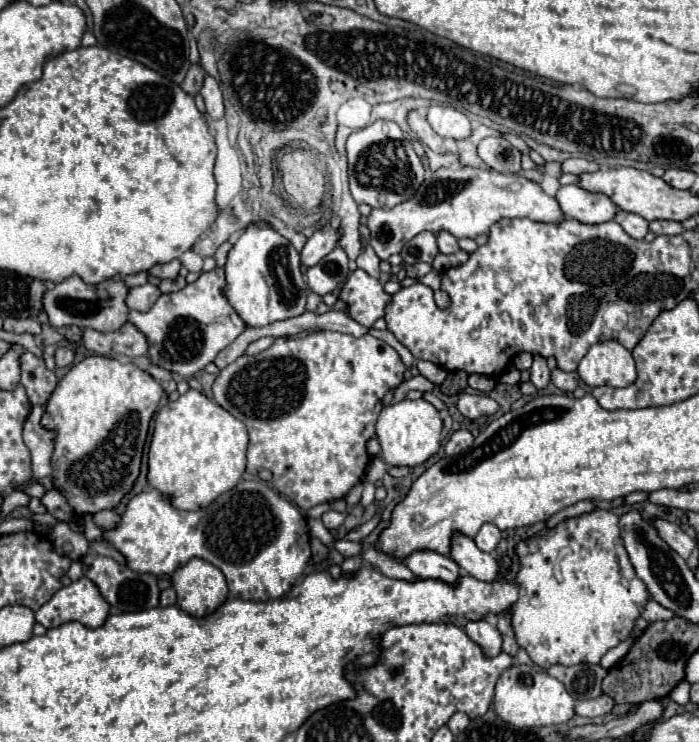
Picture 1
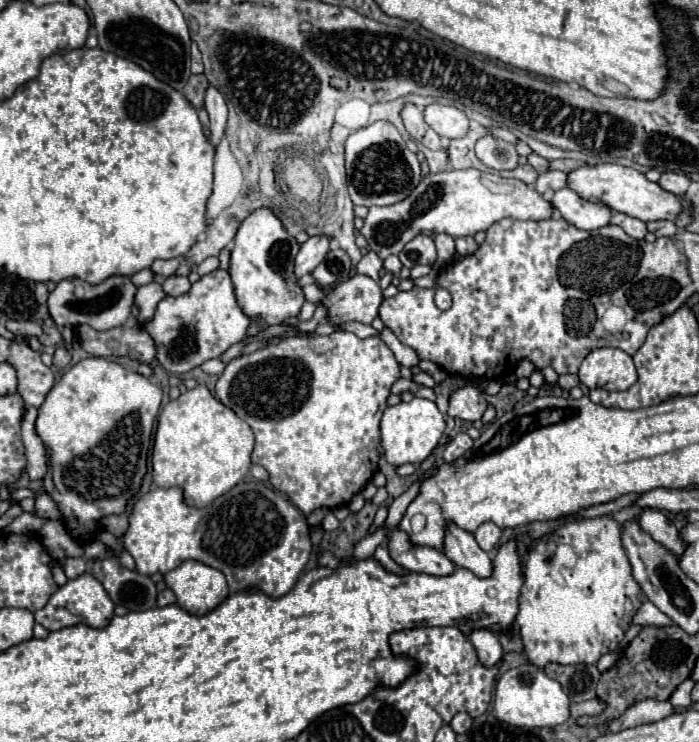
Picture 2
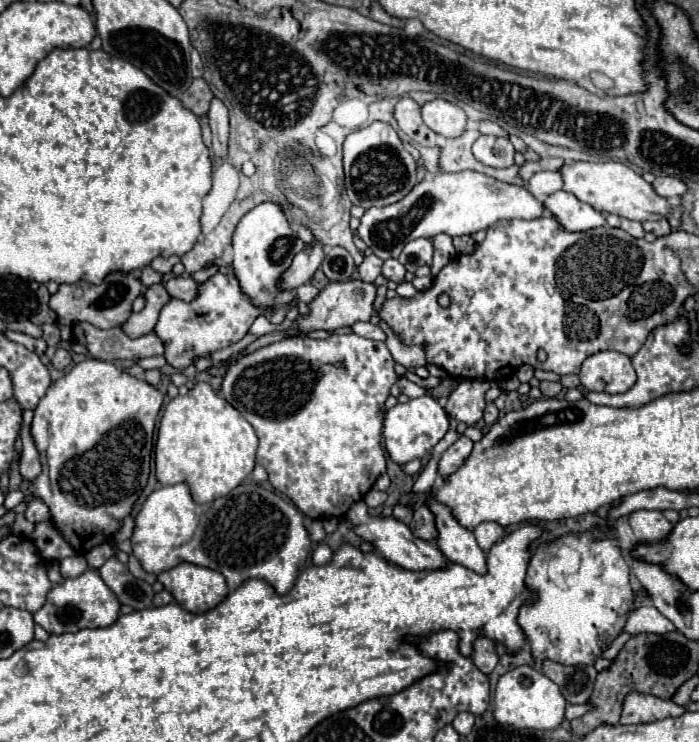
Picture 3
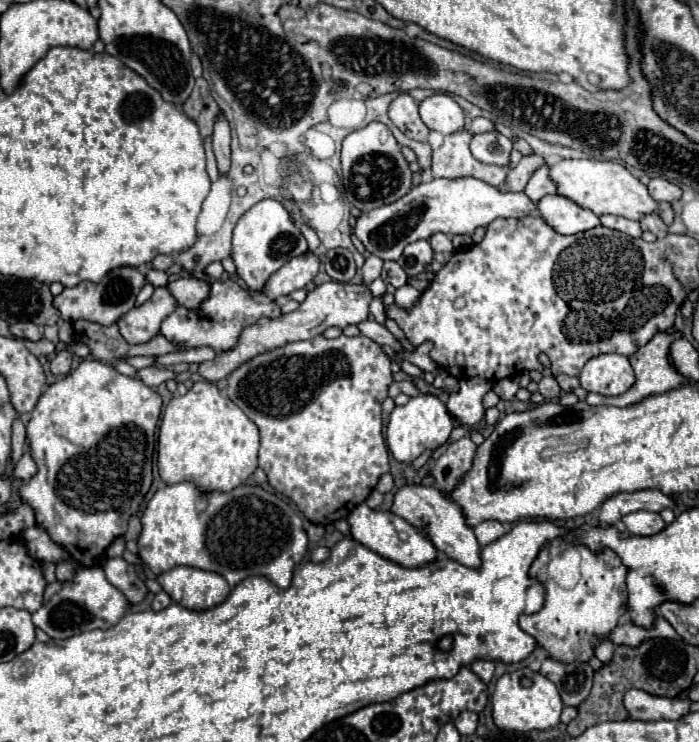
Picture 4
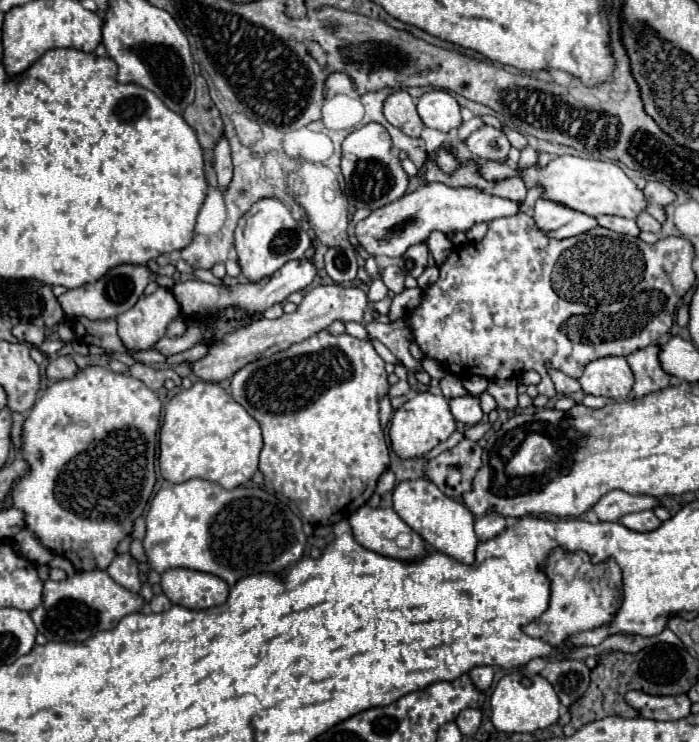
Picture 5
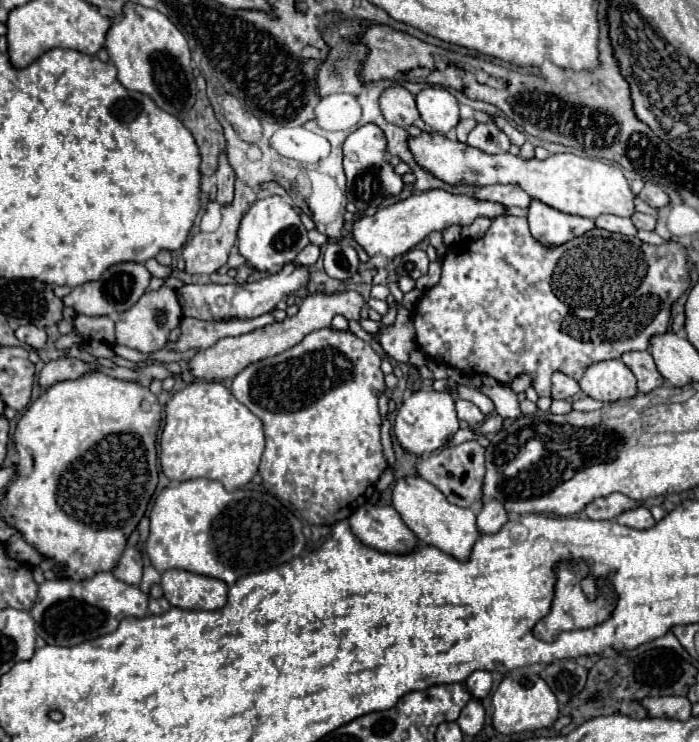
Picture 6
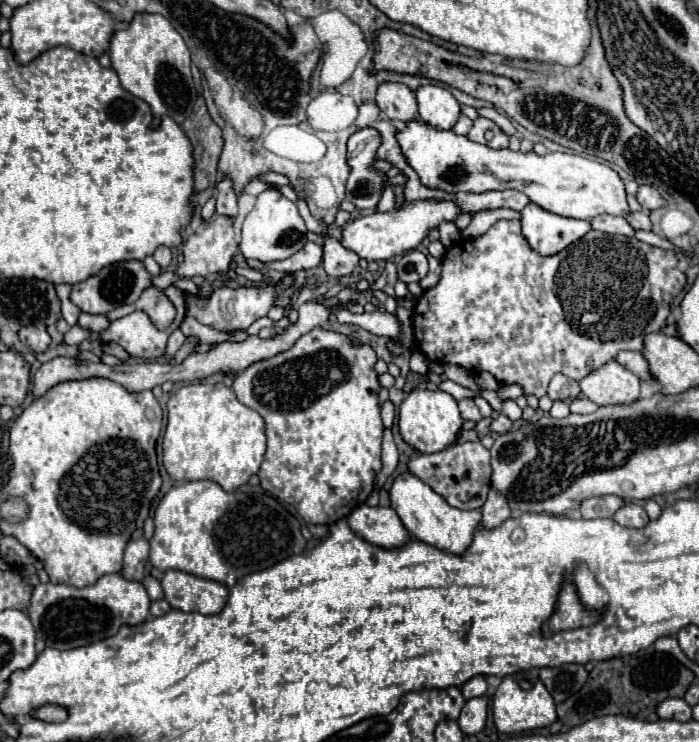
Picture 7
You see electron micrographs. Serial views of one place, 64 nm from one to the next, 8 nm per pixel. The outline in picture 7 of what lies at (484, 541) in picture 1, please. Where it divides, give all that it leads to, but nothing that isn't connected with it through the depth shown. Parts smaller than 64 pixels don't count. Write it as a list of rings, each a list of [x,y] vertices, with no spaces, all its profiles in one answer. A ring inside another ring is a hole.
[[[490,490],[488,500],[482,506],[482,526],[492,530],[492,528],[498,528],[508,518],[510,518],[510,508],[508,508],[506,498],[502,494]]]

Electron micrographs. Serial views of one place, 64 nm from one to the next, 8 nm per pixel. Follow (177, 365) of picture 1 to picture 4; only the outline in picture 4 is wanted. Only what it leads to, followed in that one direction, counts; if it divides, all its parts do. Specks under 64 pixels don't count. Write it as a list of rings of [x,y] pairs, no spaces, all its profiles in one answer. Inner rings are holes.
[[[230,276],[226,280],[214,280],[210,284],[210,294],[200,304],[200,308],[190,310],[178,304],[174,312],[162,320],[160,334],[166,340],[178,344],[178,350],[210,346],[220,352],[220,350],[228,350],[238,344],[238,336],[242,328],[256,324],[256,320],[260,318],[276,318],[276,316],[280,316],[280,308],[274,302],[270,302],[268,298],[260,298],[260,296],[254,298],[248,290],[244,290],[238,284],[238,280],[234,280],[234,276]]]

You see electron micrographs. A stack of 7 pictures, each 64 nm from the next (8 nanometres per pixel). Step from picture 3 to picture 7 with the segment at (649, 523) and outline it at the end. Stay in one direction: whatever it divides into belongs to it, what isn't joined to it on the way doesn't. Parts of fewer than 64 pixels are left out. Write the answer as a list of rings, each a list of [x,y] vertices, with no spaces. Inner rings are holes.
[[[626,502],[626,506],[614,514],[614,520],[618,524],[630,526],[630,528],[644,528],[644,524],[650,522],[646,510],[634,502]]]

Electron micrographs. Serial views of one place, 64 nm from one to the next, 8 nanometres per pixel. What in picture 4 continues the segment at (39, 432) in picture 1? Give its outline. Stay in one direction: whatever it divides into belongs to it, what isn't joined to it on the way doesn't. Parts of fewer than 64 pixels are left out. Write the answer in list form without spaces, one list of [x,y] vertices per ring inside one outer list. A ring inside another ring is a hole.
[[[26,450],[24,452],[24,456],[20,458],[20,462],[16,464],[16,470],[14,470],[14,478],[18,478],[18,480],[30,480],[34,474],[38,472],[38,468],[36,468],[36,462],[32,460],[32,456],[30,456],[30,450]]]

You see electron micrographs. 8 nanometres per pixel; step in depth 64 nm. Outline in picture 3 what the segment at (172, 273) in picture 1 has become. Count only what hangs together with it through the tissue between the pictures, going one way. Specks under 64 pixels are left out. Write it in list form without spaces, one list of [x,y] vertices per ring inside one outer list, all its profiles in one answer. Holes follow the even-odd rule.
[[[170,256],[170,258],[154,258],[150,266],[152,266],[156,272],[160,272],[160,274],[168,276],[168,274],[172,272],[172,266],[174,266],[176,262],[180,262],[180,258],[178,258],[178,256]]]

